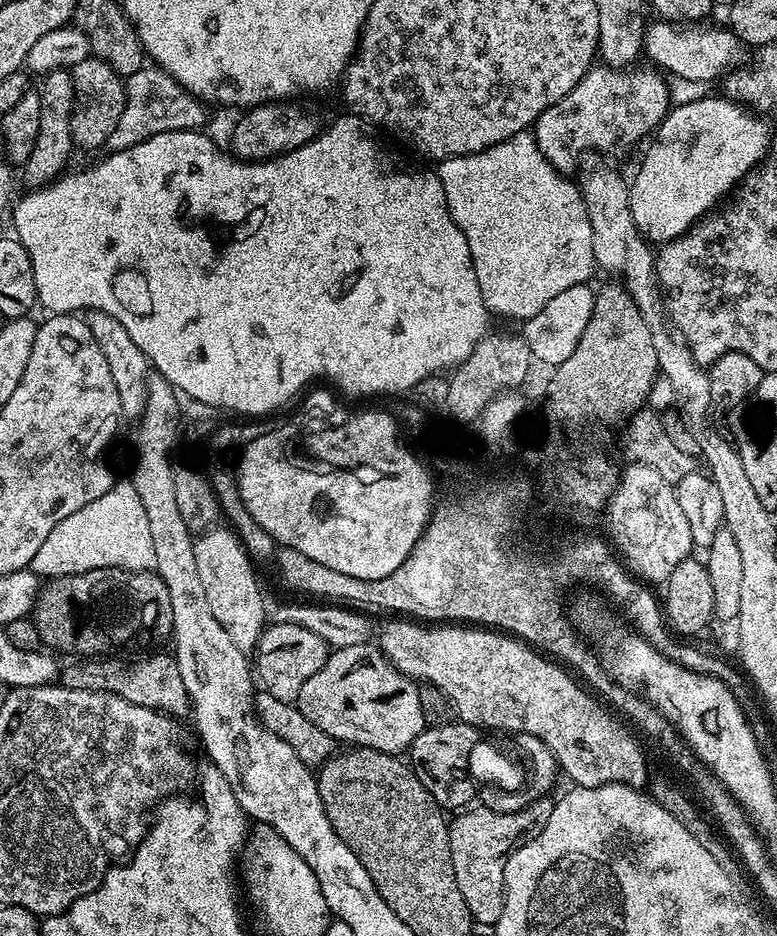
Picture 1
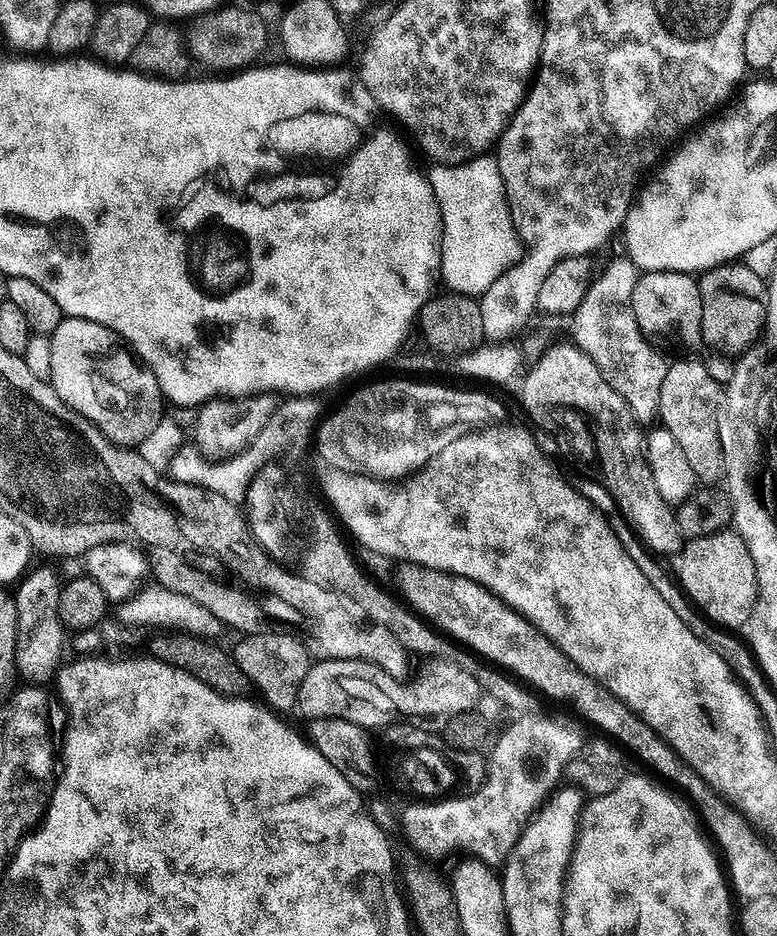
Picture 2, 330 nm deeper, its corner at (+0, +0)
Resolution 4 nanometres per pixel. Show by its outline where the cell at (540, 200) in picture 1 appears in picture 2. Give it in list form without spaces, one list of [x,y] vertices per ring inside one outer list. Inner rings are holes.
[[[481,154],[462,164],[436,164],[426,172],[426,184],[440,211],[438,270],[440,266],[453,293],[478,298],[518,256],[518,237],[511,217],[506,215],[495,161],[491,155]]]

